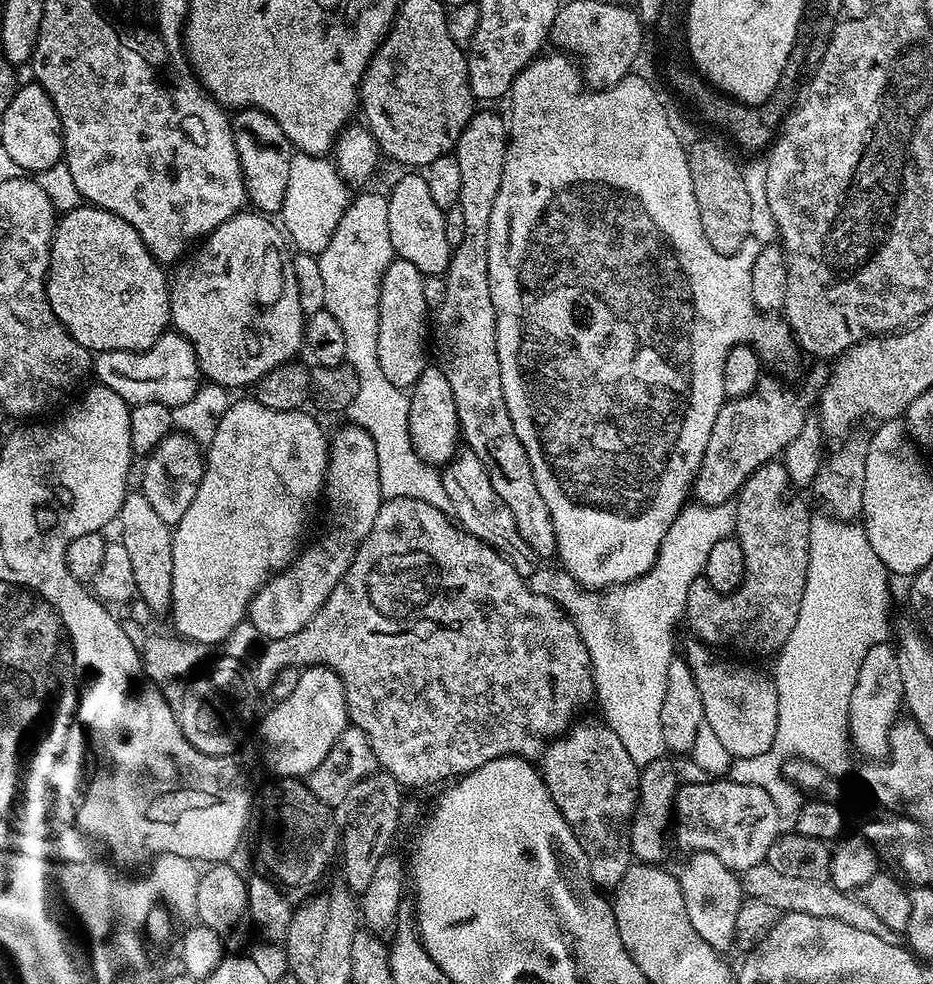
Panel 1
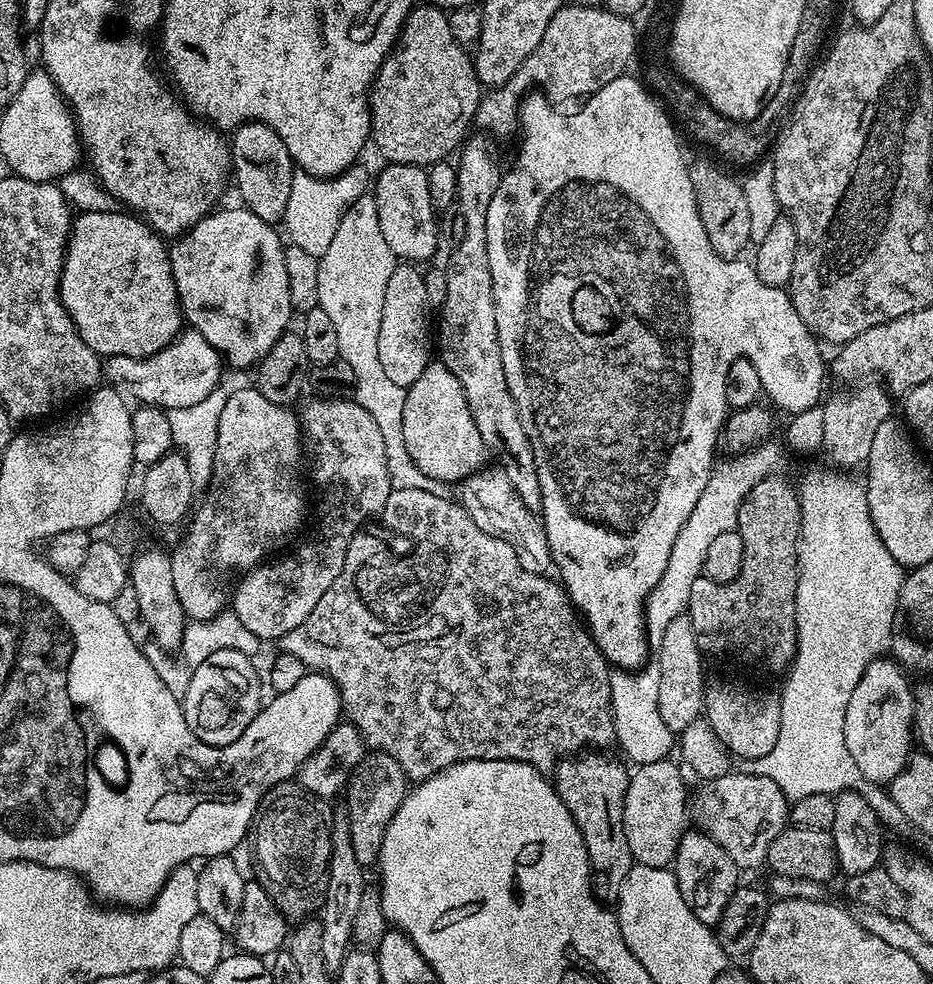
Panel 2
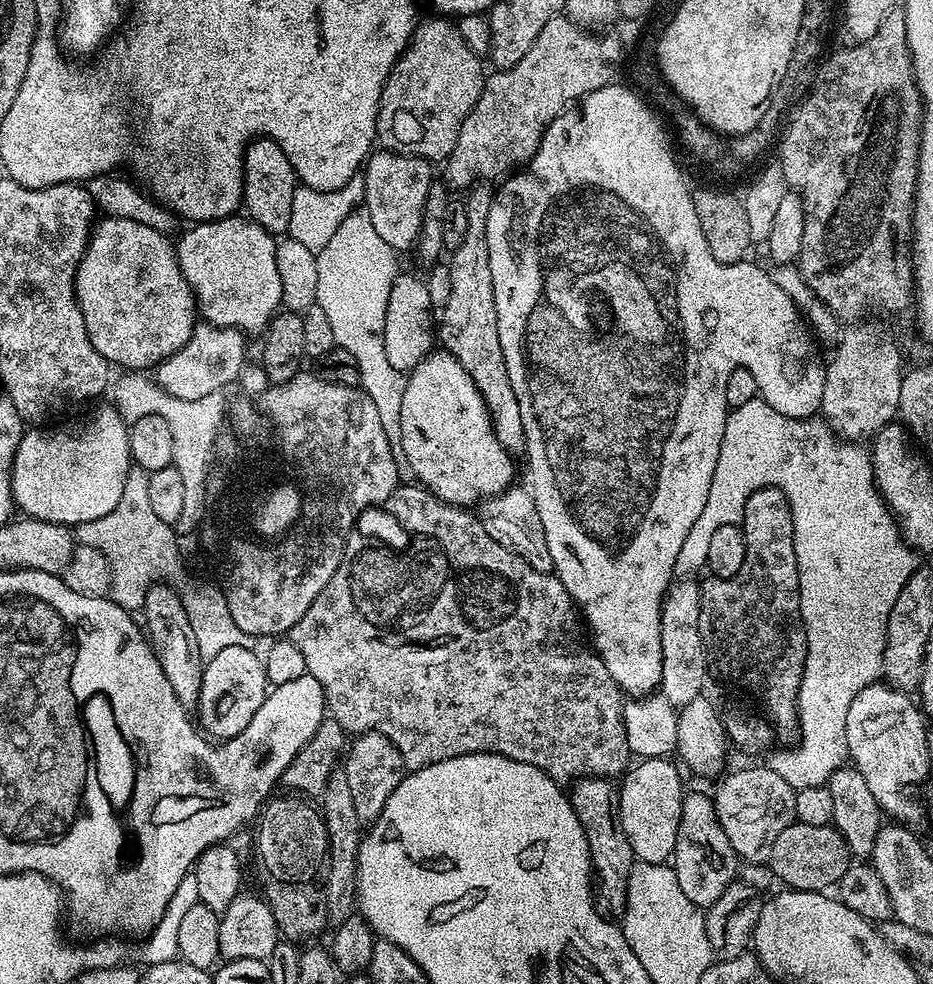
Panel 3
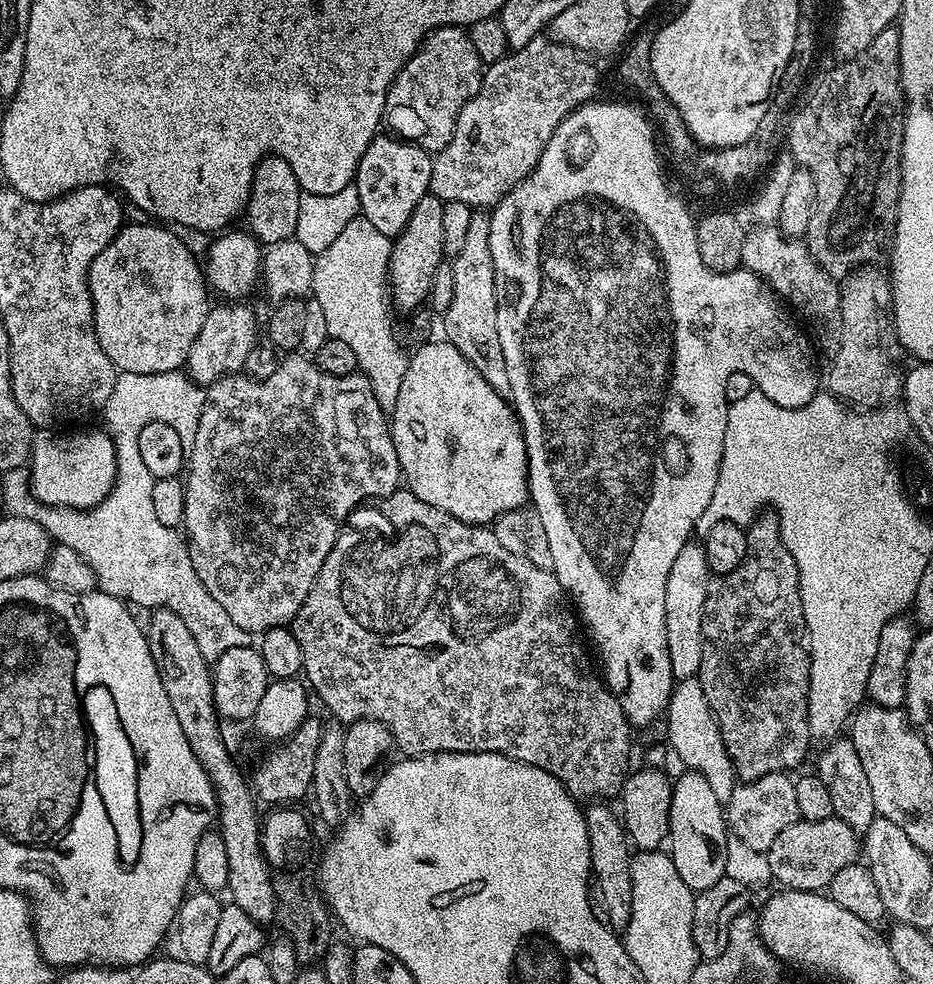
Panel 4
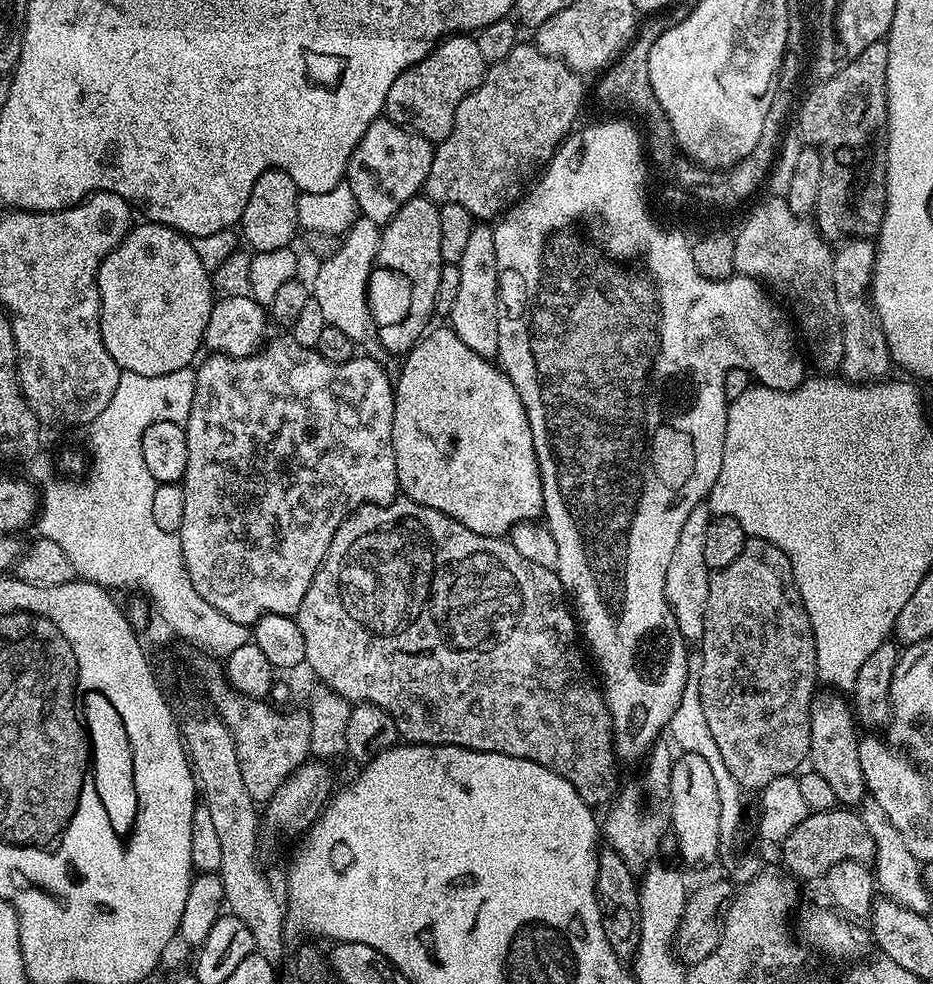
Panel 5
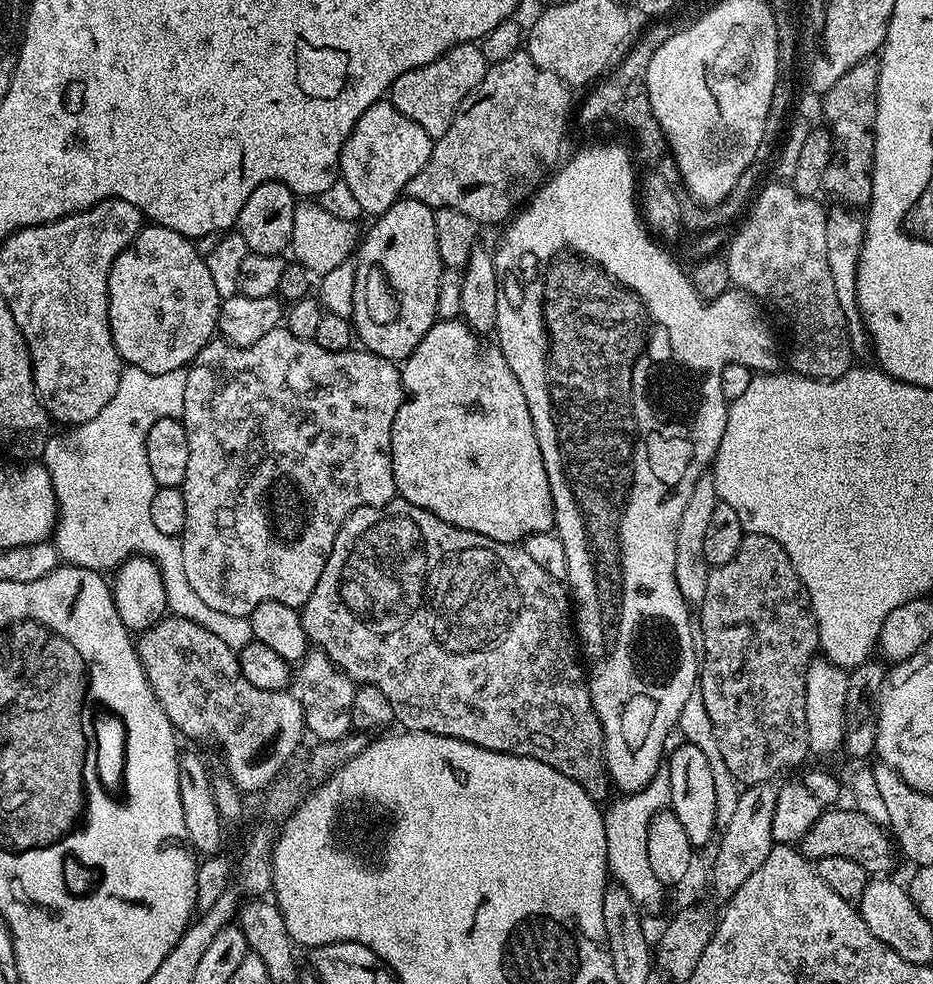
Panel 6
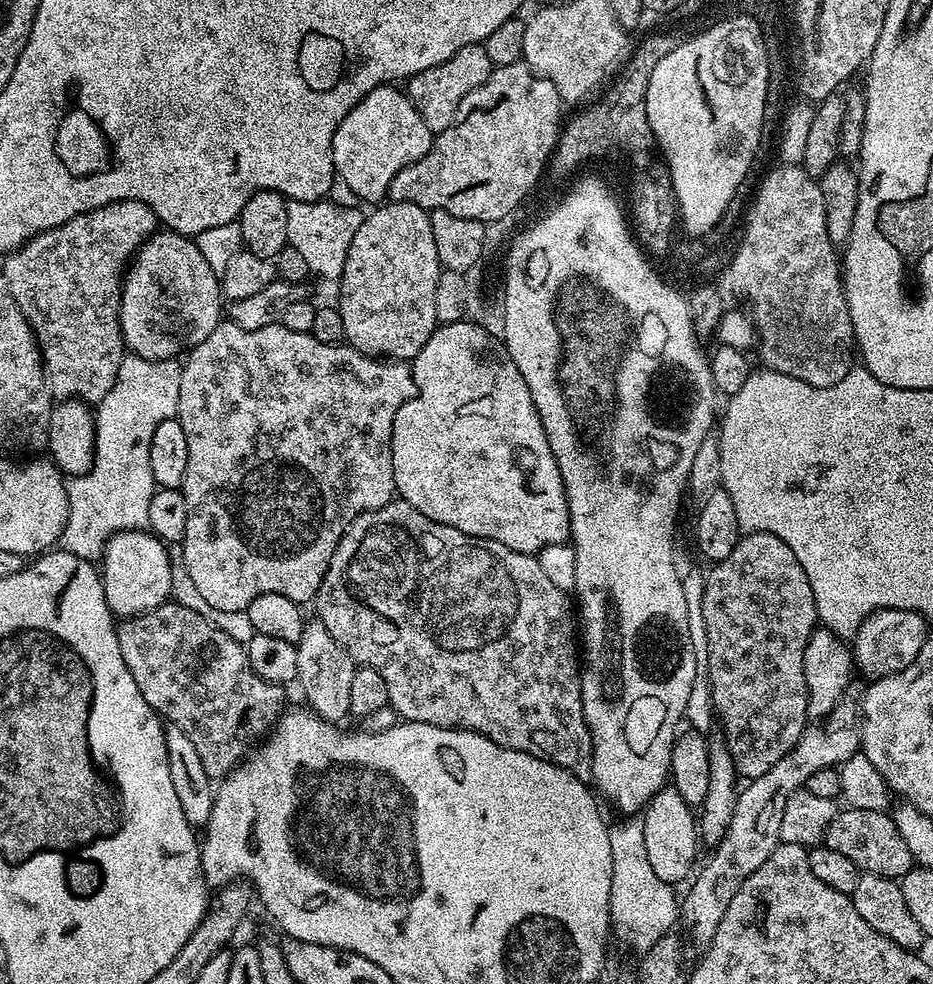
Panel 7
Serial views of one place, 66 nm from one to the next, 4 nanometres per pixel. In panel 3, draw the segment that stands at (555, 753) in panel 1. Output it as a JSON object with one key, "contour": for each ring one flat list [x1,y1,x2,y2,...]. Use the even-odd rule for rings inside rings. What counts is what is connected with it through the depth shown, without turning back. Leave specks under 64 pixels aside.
{"contour":[[586,778,575,781,570,788,572,809,574,814,578,814,578,822,582,822,582,830,586,834,592,870,595,879,600,879,594,884,596,911,605,918,623,917,626,886,630,882,630,870,634,863,630,842,622,830,622,820,619,817,619,796,617,785,611,780]]}

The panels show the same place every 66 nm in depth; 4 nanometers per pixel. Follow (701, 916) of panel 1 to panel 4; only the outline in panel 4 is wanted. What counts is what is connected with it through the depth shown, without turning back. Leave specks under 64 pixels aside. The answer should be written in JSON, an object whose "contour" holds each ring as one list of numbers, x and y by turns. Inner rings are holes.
{"contour":[[684,770,672,785,672,802,669,808,667,843,672,843,670,855,682,882,690,886,693,894,710,890,714,882,725,875,727,840,730,829,725,805,714,796,713,789,702,773]]}

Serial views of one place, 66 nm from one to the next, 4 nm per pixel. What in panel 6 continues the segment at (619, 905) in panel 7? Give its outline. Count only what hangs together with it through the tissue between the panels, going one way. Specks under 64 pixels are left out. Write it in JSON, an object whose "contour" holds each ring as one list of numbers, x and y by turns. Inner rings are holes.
{"contour":[[662,762,654,778,642,790,621,795,609,809,604,812,606,826,606,858,608,870,615,883,621,884,636,903,637,909,656,908,664,900,666,888,654,876,650,866,647,850,647,831,656,813,671,803,670,770,666,762]]}

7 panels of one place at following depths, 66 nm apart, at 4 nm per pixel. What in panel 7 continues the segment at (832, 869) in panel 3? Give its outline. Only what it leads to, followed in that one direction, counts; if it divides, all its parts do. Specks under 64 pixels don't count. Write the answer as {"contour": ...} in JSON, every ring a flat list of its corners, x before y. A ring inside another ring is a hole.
{"contour":[[845,807,837,811,830,826,824,831,822,844,823,847,838,850,838,854,850,858,850,862,854,862,854,866,861,872,899,878,914,866,910,849,906,846,902,834,898,834,896,821,888,812]]}

